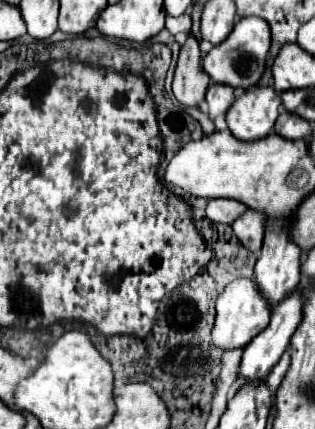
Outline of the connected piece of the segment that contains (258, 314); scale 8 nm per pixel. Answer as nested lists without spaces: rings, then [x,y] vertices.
[[[253,278],[233,280],[217,298],[217,318],[211,332],[215,346],[223,350],[243,348],[267,326],[269,316],[271,316],[271,306],[267,306],[267,302],[259,298],[259,290],[255,290],[255,280]]]

